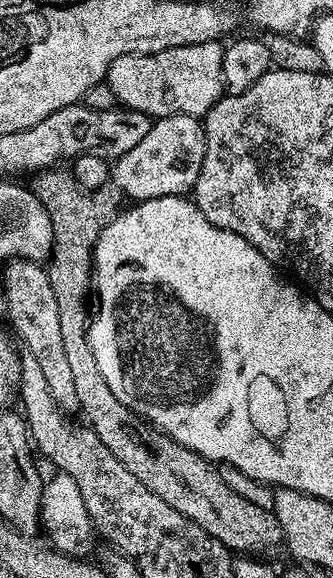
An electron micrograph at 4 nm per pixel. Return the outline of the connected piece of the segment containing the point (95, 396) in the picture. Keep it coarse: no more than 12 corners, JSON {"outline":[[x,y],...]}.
{"outline":[[68,169],[30,190],[90,429],[150,489],[233,553],[284,543],[272,509],[110,393],[88,340],[102,218]]}

